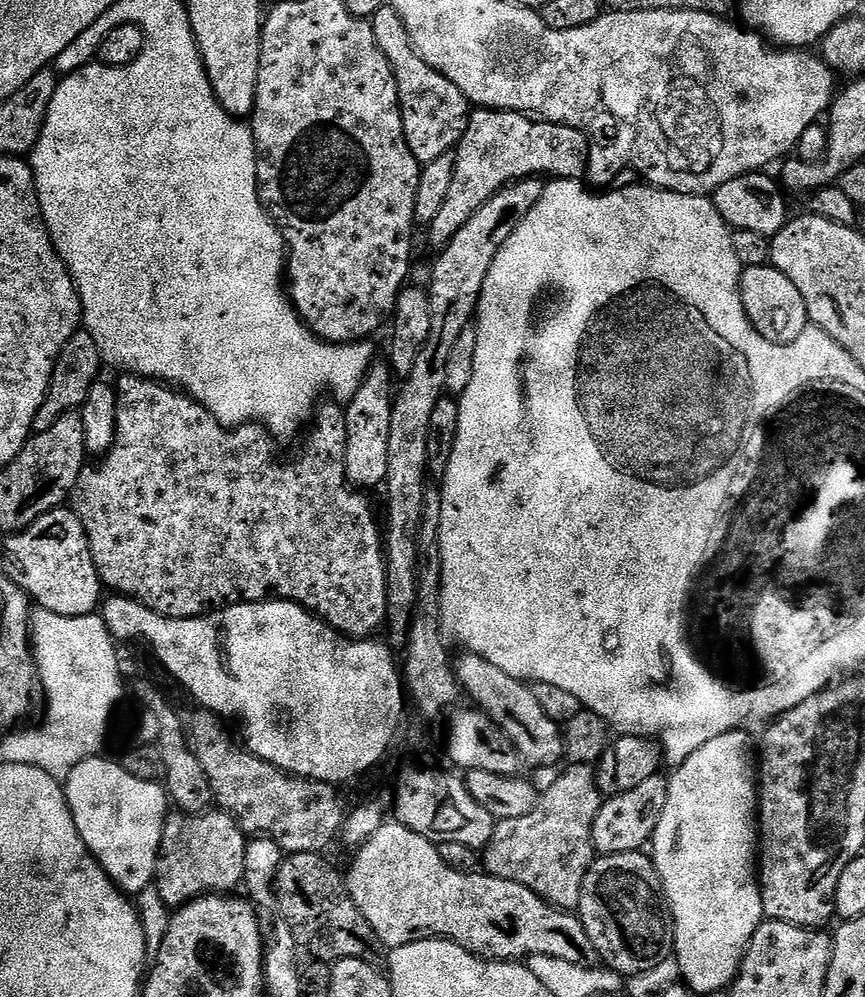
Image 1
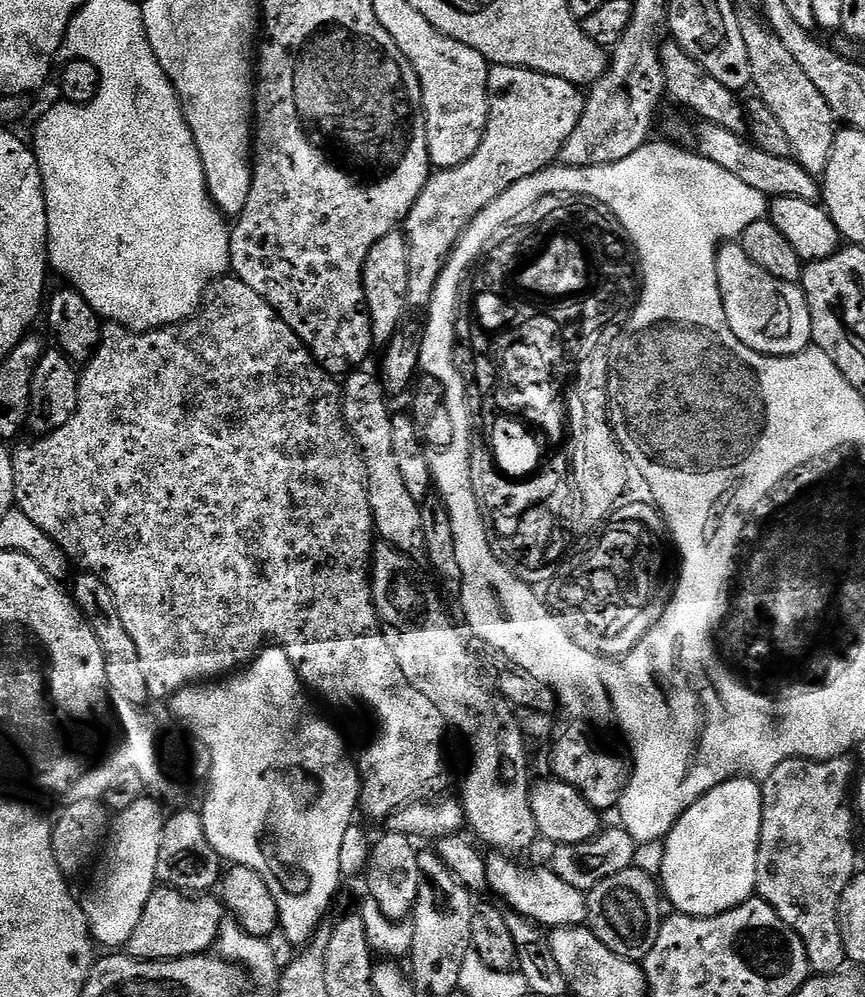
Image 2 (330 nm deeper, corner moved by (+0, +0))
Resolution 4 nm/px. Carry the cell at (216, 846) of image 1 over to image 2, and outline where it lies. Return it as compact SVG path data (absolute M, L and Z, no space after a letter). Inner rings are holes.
M167 886L152 889L152 896L142 910L142 918L138 926L134 926L134 934L130 934L126 945L127 955L135 960L177 960L187 956L198 956L209 951L208 948L220 939L220 927L226 922L226 909L219 899L212 894L192 895L176 892Z

